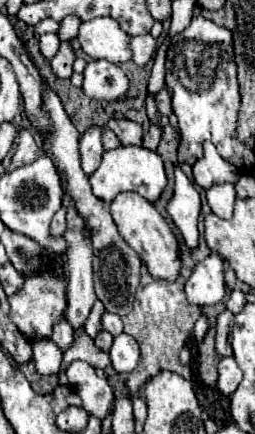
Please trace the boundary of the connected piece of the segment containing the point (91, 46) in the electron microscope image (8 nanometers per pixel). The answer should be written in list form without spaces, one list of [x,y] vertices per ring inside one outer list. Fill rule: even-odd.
[[[94,18],[80,24],[78,42],[92,60],[108,60],[114,64],[128,62],[132,58],[128,50],[130,36],[120,30],[112,18]]]

